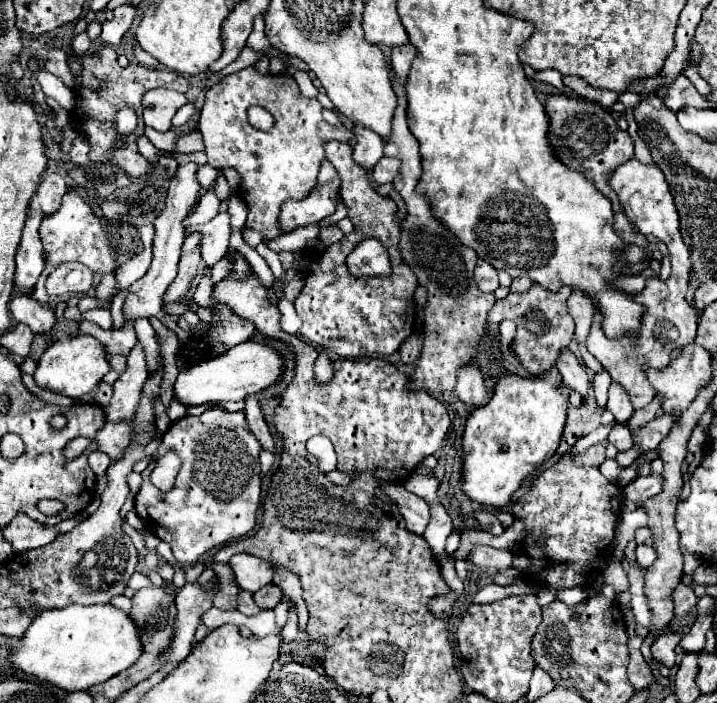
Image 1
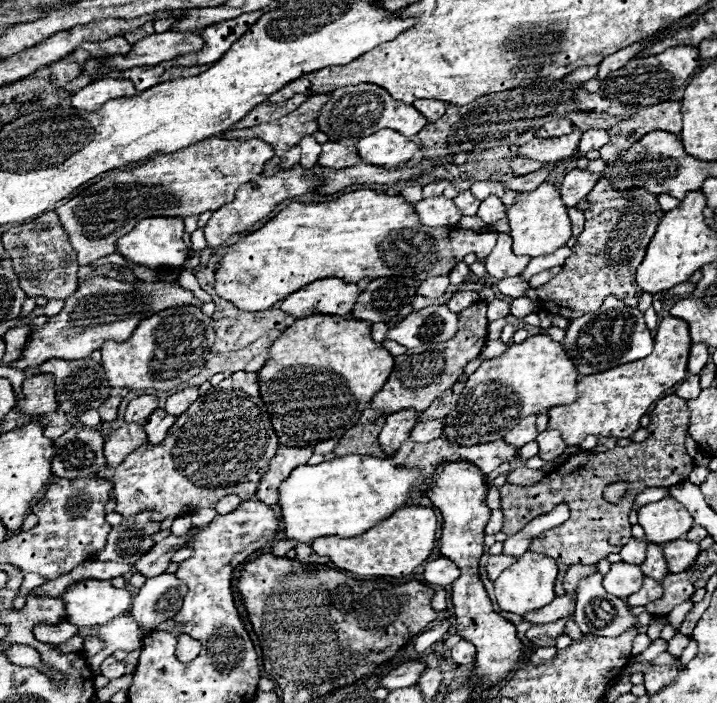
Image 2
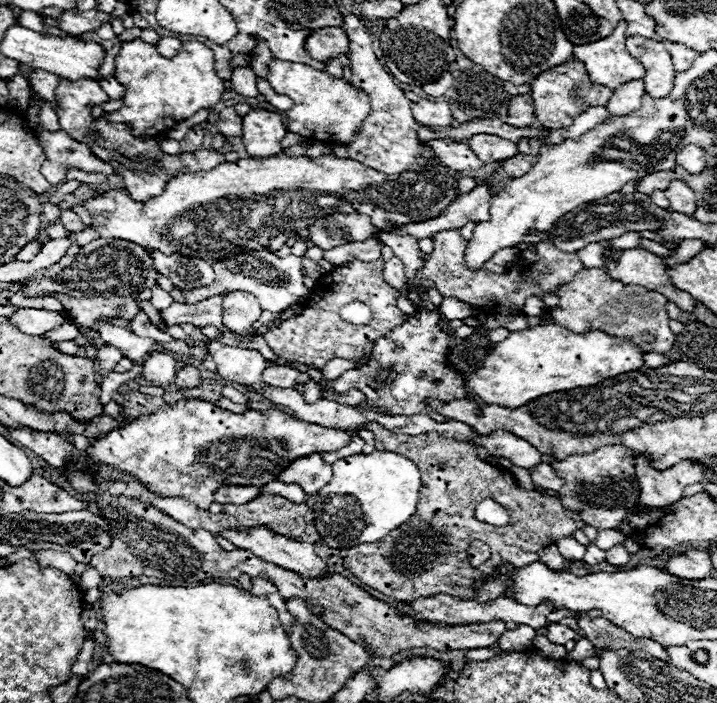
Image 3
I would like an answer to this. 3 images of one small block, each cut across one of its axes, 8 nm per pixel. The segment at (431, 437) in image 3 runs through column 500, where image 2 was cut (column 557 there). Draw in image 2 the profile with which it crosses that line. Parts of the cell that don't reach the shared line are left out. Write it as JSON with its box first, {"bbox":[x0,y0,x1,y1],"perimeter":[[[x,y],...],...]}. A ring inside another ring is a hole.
{"bbox":[500,394,694,596],"perimeter":[[[670,394],[656,402],[654,410],[650,412],[650,426],[648,426],[648,438],[644,442],[632,442],[630,446],[615,446],[608,452],[592,454],[590,450],[578,452],[570,456],[562,466],[546,474],[538,484],[532,486],[514,486],[504,484],[500,490],[502,498],[502,512],[504,512],[504,526],[502,532],[508,536],[514,536],[524,528],[524,524],[532,522],[542,512],[550,512],[556,504],[566,504],[570,508],[570,518],[540,534],[532,546],[530,552],[546,554],[558,562],[558,578],[556,578],[556,596],[562,596],[562,580],[564,572],[578,562],[592,562],[606,558],[608,554],[616,554],[620,546],[608,544],[610,532],[620,532],[622,544],[630,540],[630,522],[628,514],[632,508],[632,502],[636,494],[644,492],[646,488],[670,488],[688,478],[688,474],[694,468],[694,458],[686,452],[686,436],[688,436],[688,424],[690,424],[690,412],[686,406],[686,400]],[[624,478],[630,484],[628,496],[624,496],[618,504],[608,504],[602,498],[602,492],[608,484],[614,480]]]}

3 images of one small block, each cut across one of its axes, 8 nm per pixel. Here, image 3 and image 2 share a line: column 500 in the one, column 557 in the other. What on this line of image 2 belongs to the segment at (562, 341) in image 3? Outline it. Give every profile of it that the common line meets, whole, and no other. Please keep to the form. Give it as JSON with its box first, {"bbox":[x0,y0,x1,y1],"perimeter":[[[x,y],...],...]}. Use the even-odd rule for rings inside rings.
{"bbox":[442,334,580,446],"perimeter":[[[548,334],[530,336],[522,344],[510,344],[504,354],[484,360],[480,368],[468,376],[458,406],[442,418],[444,436],[456,440],[460,446],[476,446],[504,438],[508,428],[516,426],[524,416],[572,404],[580,378],[580,372],[572,368],[572,360],[564,354],[564,346]]]}

